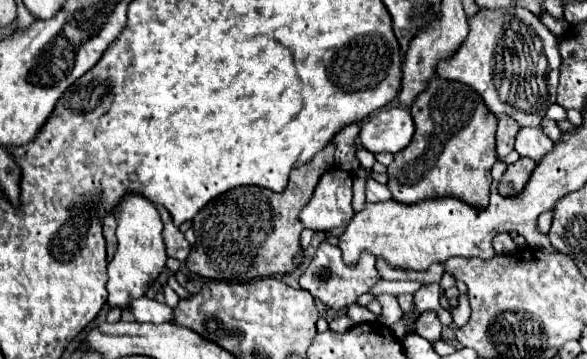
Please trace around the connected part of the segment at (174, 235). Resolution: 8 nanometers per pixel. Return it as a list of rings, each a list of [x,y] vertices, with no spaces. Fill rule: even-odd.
[[[157,206],[157,210],[159,210],[159,216],[163,220],[163,244],[165,244],[167,256],[177,258],[179,262],[185,262],[185,258],[189,256],[189,250],[191,250],[189,242],[179,232],[179,228],[173,224],[169,212],[163,206]]]

